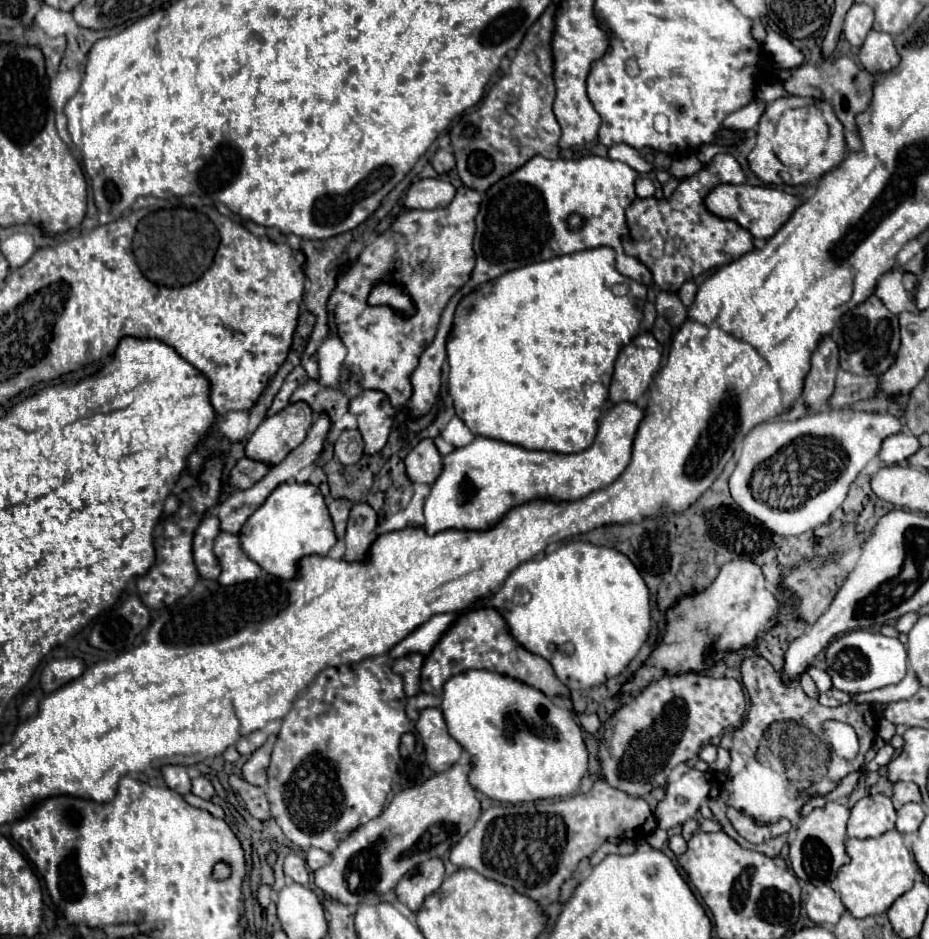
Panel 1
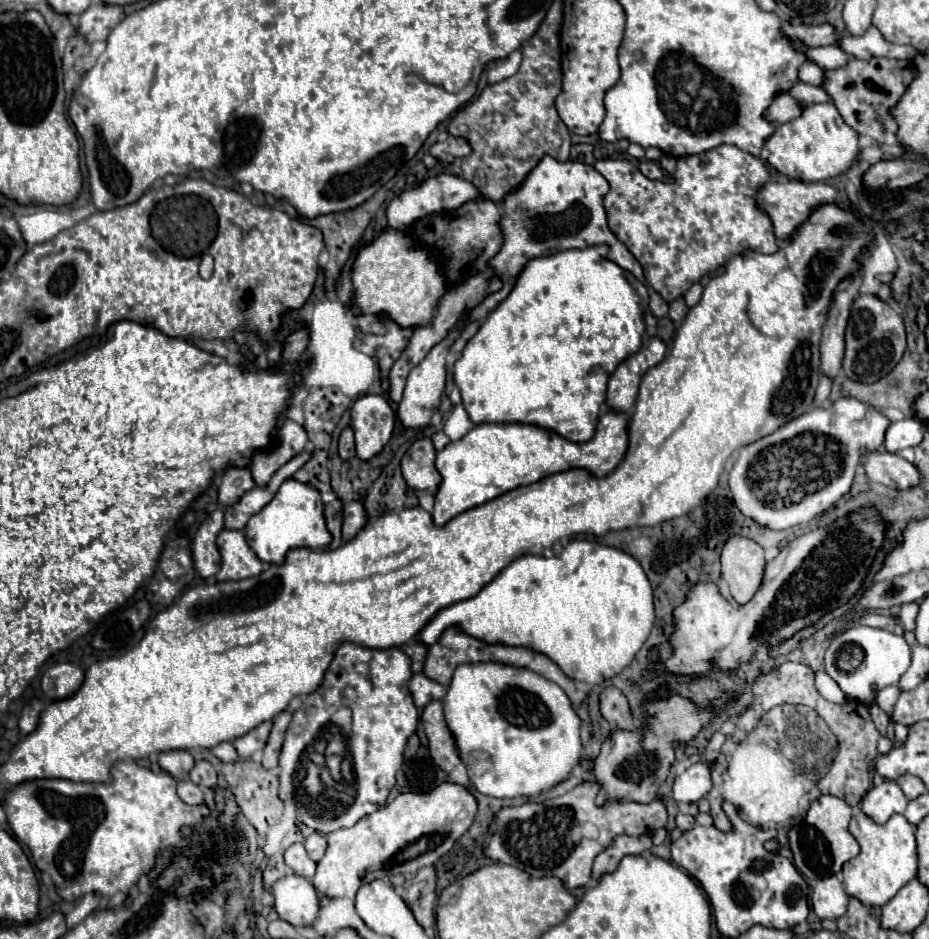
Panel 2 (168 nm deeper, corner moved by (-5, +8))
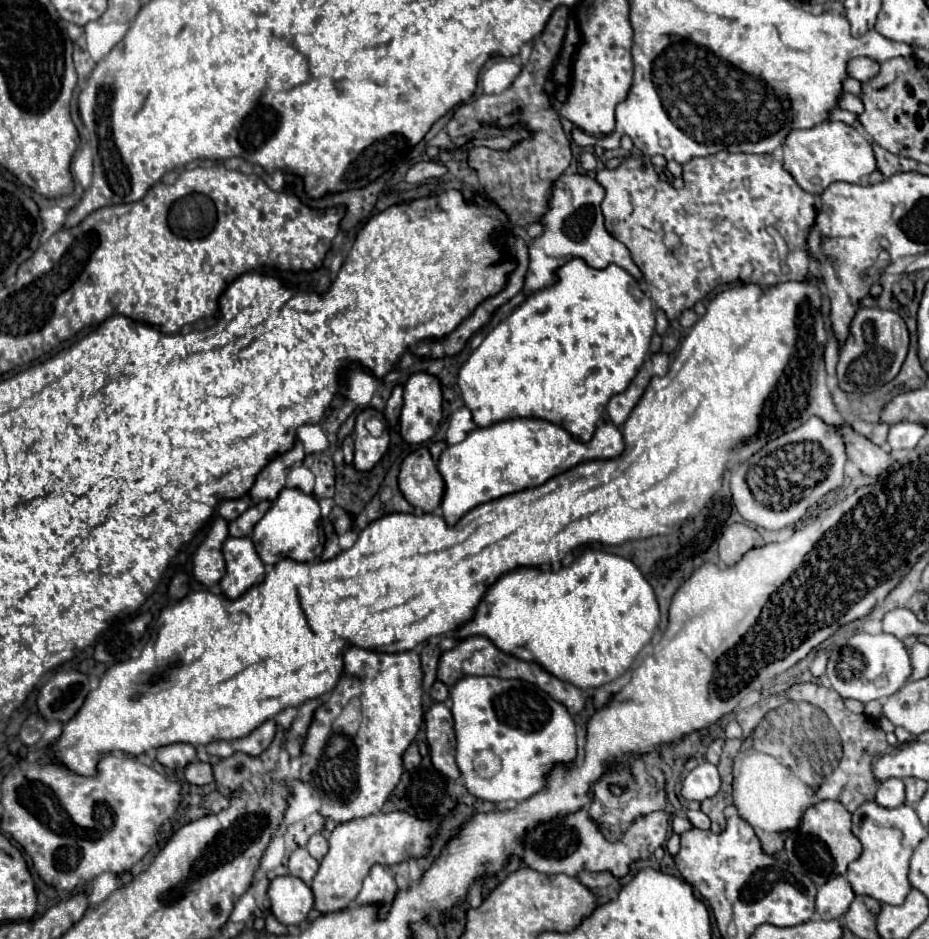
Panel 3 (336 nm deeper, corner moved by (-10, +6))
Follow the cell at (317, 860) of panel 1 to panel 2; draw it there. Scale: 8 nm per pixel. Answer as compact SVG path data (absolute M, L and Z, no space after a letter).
M312 833L308 839L306 839L306 851L308 851L308 855L310 855L310 859L312 861L320 861L322 859L322 855L326 853L326 837L324 835L320 835L320 833Z

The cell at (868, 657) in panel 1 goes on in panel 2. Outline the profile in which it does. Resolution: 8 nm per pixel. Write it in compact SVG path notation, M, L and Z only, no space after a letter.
M856 625L838 635L830 647L826 649L824 665L826 673L840 685L840 689L854 701L860 701L864 705L872 703L876 697L876 689L884 689L888 685L898 683L898 679L906 673L910 667L910 645L902 635L896 635L886 629L874 629Z

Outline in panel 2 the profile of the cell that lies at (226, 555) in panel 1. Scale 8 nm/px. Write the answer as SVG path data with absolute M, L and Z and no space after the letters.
M224 529L218 535L216 545L222 555L222 567L216 573L218 581L248 579L248 577L262 573L262 569L264 569L262 561L254 555L250 545L246 543L246 537L242 531Z

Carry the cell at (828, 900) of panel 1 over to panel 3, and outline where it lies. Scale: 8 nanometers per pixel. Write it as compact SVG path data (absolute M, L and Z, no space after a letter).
M839 875L819 887L815 909L825 921L841 919L847 913L853 899L855 899L855 893L851 891L851 885L847 883L845 877Z

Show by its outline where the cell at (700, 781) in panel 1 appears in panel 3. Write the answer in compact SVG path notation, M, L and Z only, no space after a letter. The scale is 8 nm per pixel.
M705 761L697 765L691 773L687 773L687 777L683 779L681 795L687 801L705 801L707 797L713 797L719 791L719 785L721 781L717 767Z

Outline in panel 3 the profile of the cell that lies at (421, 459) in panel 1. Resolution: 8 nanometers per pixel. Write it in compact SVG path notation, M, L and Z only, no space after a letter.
M419 447L403 459L399 489L403 497L423 513L431 513L441 503L445 483L427 447Z

